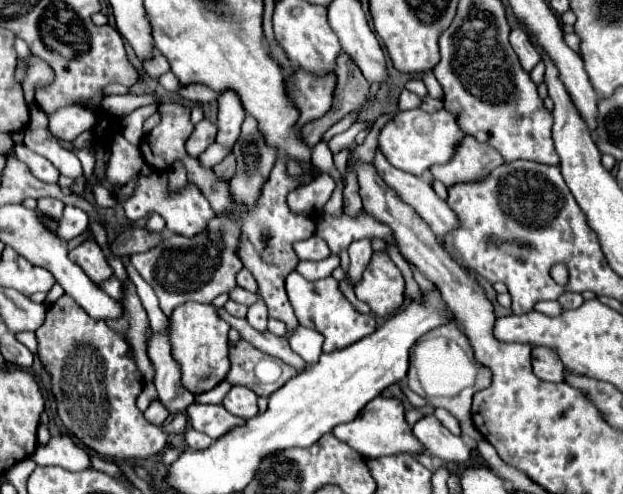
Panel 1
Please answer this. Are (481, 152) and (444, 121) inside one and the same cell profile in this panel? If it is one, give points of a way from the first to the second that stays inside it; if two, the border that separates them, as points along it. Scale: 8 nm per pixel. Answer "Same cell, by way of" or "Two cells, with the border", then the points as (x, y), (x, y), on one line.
Two cells, with the border (429, 173), (429, 170), (434, 165), (438, 166), (448, 164), (455, 157), (456, 151), (462, 144), (464, 137), (467, 136)

